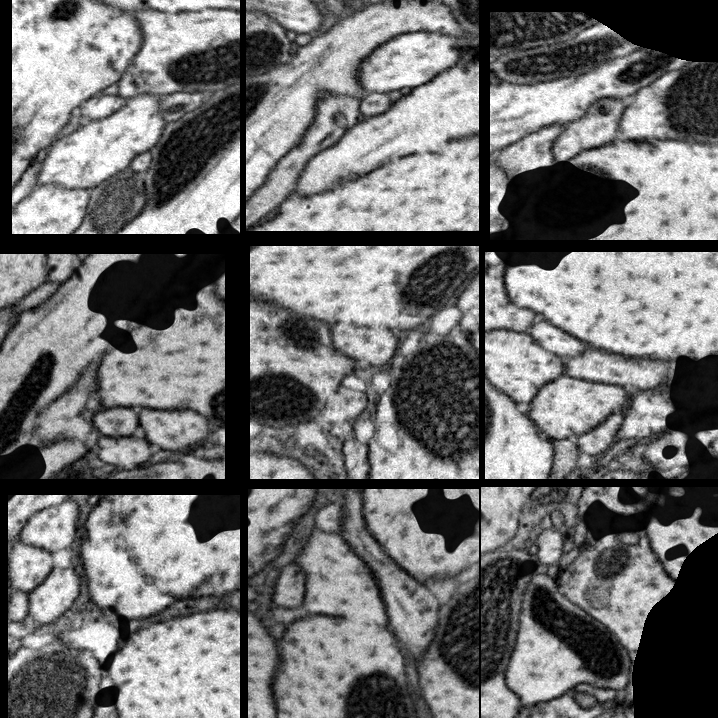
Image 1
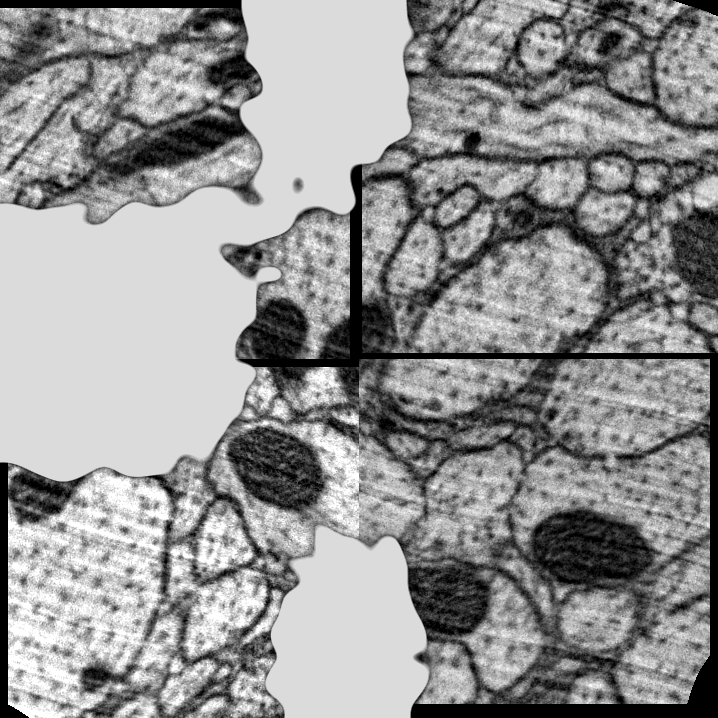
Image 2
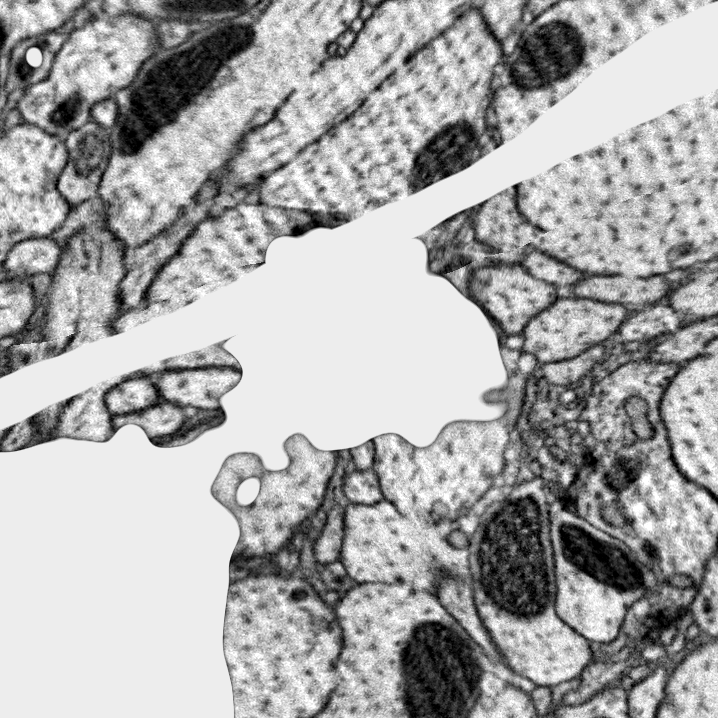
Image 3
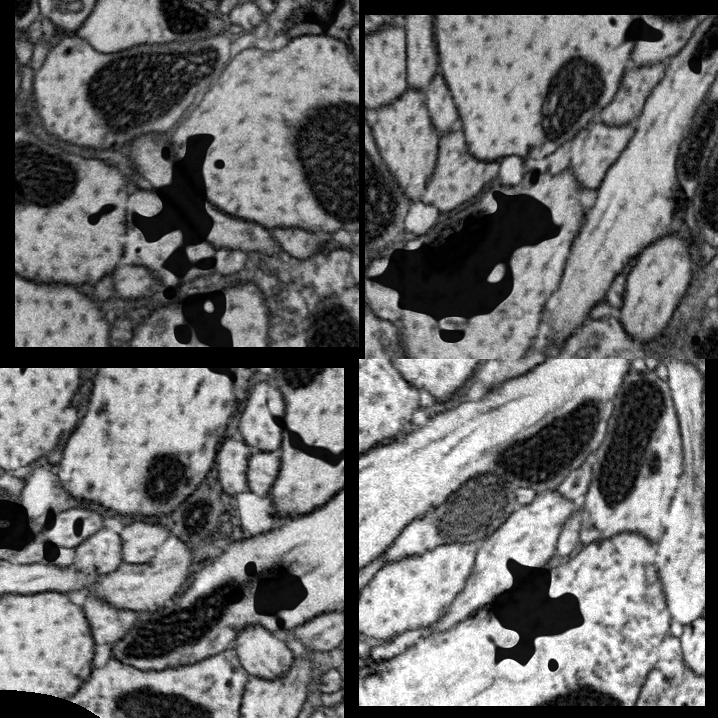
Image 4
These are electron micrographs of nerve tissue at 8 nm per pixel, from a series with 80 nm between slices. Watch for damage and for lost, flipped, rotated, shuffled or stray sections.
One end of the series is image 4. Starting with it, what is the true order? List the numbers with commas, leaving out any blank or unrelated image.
4, 1, 3, 2

